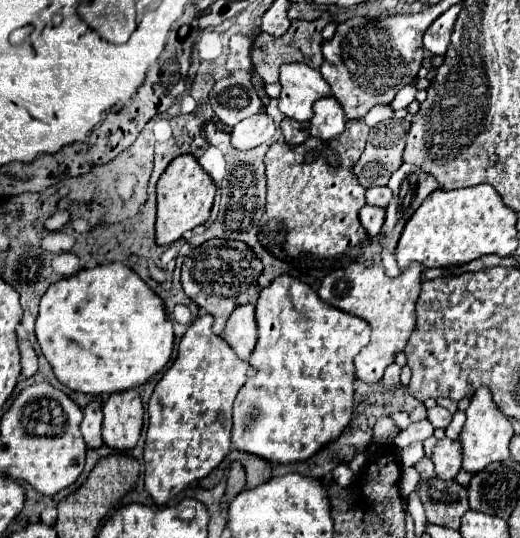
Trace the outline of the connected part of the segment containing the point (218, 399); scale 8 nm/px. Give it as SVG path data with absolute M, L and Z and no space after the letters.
M204 314L196 318L180 340L178 356L174 364L164 372L156 384L148 406L148 434L144 446L144 482L148 494L158 506L168 504L178 492L182 492L192 480L208 476L230 452L232 430L232 404L244 382L254 376L254 368L240 360L224 338L212 332L214 316Z

